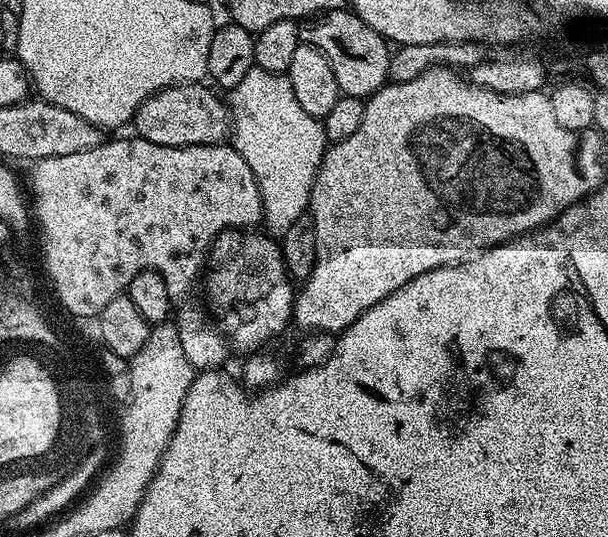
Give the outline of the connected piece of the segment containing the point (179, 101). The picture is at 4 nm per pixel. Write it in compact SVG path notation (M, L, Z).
M205 83L172 85L161 89L146 99L135 111L131 122L132 132L163 147L222 144L231 133L230 112L226 102L222 98L220 101L216 95L218 96Z

